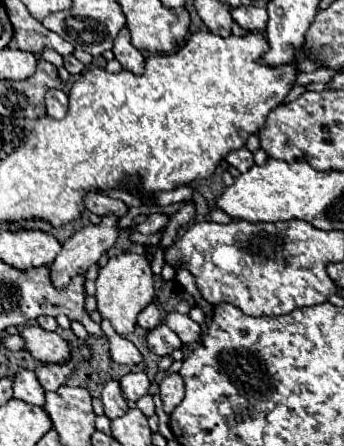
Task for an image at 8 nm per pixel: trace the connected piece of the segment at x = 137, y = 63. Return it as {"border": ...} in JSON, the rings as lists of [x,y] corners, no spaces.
{"border":[[[123,27],[117,37],[115,37],[115,47],[113,47],[113,55],[115,59],[123,65],[123,69],[135,73],[135,75],[141,75],[143,73],[143,65],[145,65],[145,59],[141,55],[139,49],[135,49],[131,45],[131,37],[129,37],[129,31]]]}

